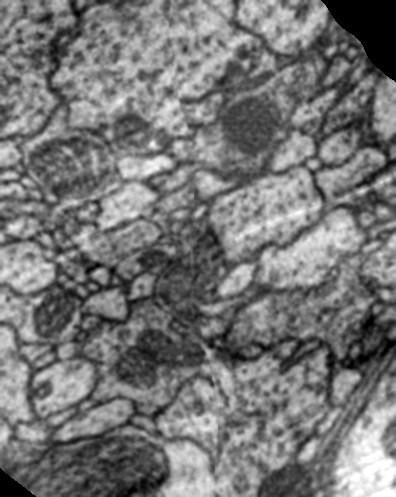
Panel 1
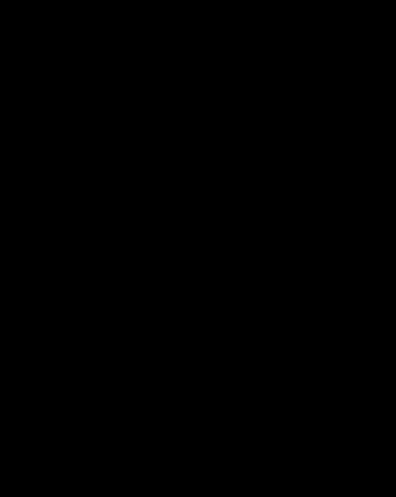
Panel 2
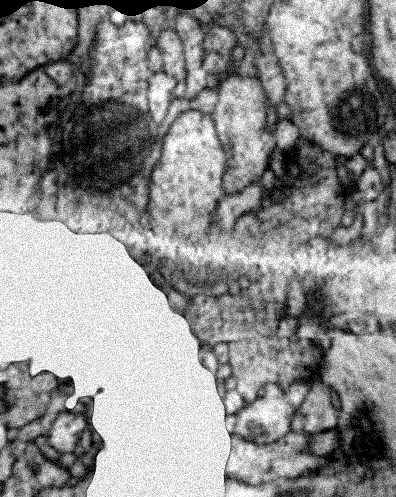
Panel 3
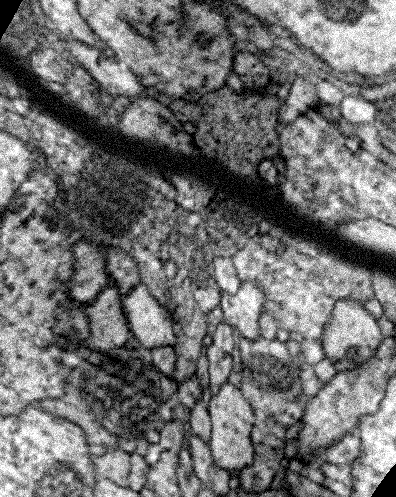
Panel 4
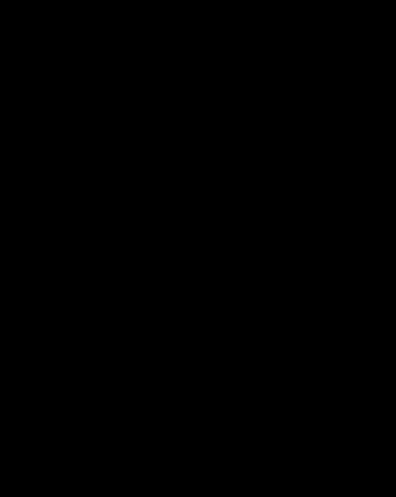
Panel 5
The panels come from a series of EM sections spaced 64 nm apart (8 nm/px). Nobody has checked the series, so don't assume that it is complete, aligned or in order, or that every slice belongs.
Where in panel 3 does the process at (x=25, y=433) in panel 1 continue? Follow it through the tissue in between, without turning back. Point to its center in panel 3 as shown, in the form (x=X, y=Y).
(x=322, y=445)

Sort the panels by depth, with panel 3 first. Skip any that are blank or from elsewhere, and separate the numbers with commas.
3, 4, 1

